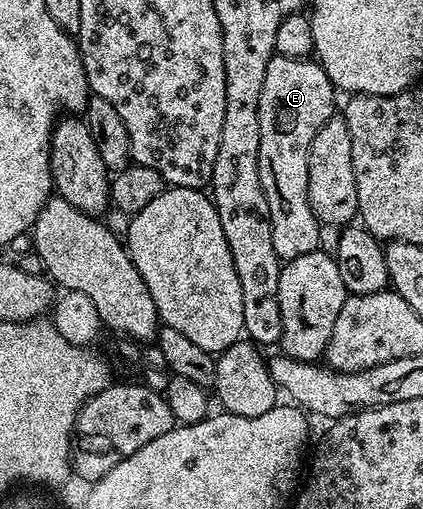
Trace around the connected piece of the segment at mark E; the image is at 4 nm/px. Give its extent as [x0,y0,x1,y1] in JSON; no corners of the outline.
[258,55,337,262]

